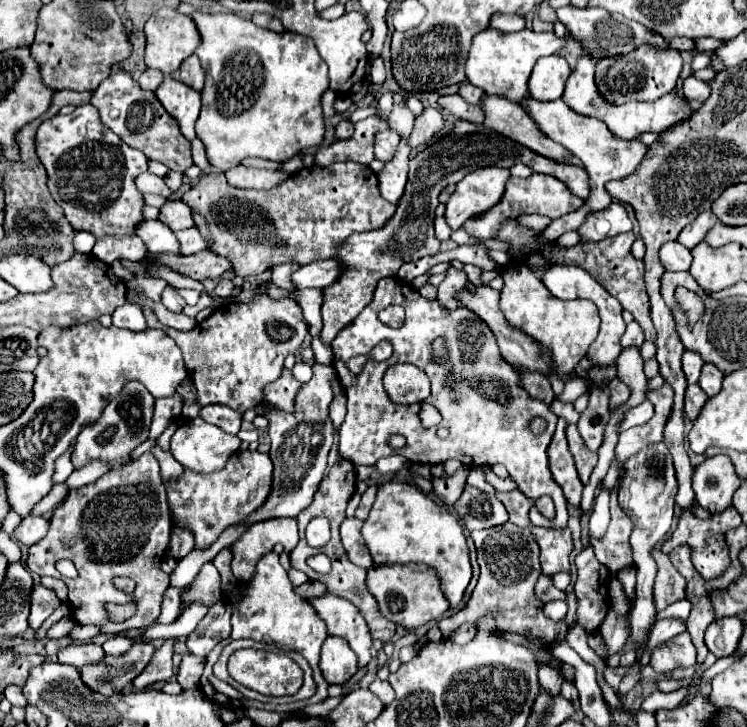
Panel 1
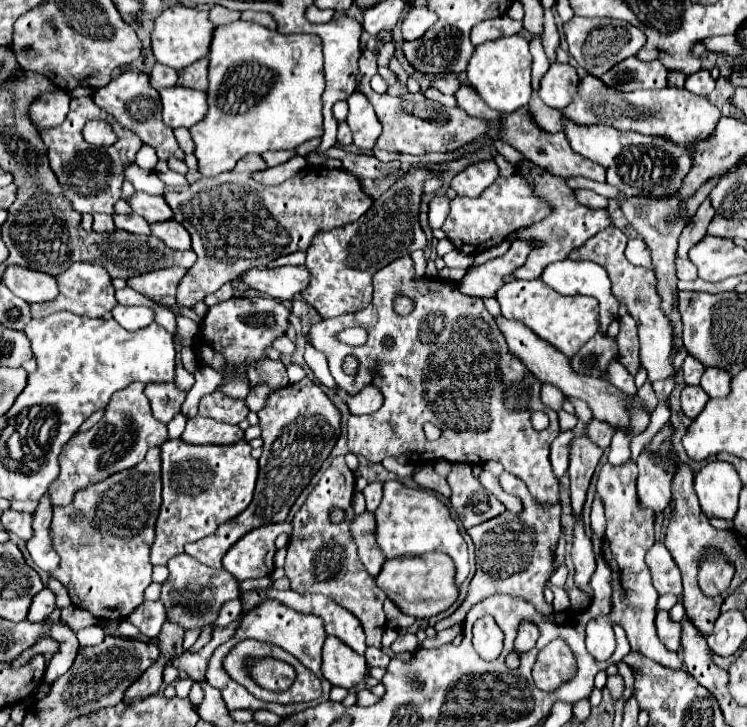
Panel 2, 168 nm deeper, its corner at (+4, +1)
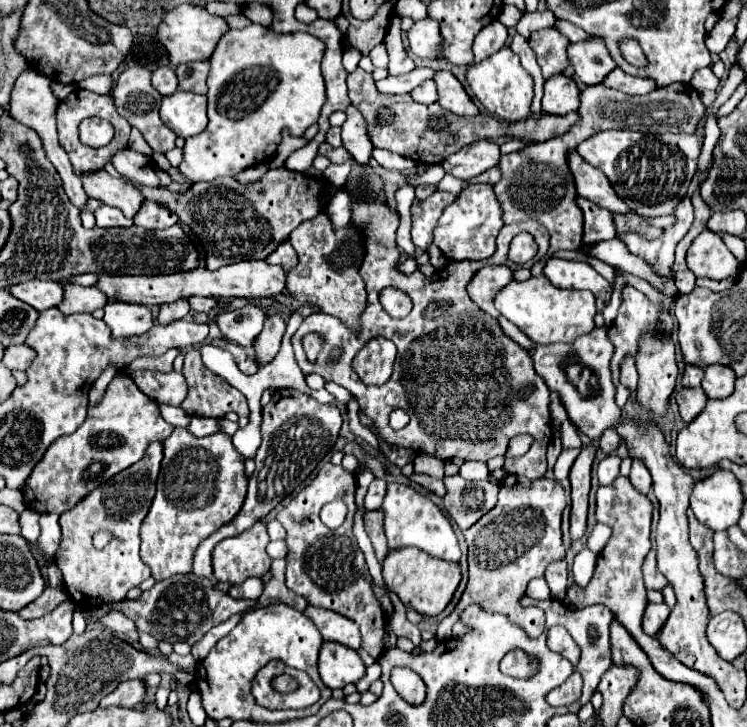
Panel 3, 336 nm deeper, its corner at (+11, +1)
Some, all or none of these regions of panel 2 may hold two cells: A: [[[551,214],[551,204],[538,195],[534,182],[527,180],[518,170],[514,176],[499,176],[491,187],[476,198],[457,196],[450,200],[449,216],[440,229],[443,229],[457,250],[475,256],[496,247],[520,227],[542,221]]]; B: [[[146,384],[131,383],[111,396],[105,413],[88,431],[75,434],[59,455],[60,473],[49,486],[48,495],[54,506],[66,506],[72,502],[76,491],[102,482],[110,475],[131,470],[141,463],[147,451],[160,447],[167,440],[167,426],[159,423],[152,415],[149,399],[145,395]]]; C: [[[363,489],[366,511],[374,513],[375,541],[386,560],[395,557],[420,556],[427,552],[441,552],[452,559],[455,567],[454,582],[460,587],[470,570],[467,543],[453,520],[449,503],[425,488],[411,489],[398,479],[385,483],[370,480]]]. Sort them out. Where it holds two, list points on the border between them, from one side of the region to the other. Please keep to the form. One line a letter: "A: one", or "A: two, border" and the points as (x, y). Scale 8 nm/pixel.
A: one
B: one
C: two, border (382, 483), (382, 496), (374, 512)

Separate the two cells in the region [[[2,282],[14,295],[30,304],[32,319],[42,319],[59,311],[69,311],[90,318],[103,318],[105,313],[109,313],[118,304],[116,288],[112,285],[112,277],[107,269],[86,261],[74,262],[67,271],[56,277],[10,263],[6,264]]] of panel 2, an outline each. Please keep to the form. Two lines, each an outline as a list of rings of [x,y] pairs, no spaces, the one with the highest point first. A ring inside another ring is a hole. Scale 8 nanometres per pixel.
[[[86,261],[74,262],[63,274],[56,275],[59,294],[50,302],[30,304],[32,319],[42,319],[59,311],[69,311],[75,315],[90,318],[103,318],[105,313],[117,306],[116,288],[112,285],[112,277],[107,269],[96,263]]]
[[[14,263],[6,264],[2,282],[28,304],[50,302],[59,294],[56,277]]]

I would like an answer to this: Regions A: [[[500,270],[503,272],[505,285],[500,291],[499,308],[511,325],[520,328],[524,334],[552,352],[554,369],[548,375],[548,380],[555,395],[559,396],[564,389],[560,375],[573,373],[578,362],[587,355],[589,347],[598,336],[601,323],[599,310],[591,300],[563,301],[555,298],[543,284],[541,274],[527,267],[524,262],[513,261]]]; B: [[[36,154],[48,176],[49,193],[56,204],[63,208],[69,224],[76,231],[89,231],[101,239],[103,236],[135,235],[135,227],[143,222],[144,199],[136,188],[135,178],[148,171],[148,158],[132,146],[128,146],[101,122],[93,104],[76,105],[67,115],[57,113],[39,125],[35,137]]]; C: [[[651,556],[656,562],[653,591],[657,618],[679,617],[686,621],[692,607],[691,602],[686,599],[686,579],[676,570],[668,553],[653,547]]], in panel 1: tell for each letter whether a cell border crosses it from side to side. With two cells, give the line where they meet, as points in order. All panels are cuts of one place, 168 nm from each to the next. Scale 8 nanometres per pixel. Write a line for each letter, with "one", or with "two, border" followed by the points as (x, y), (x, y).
A: one
B: one
C: two, border (685, 599), (681, 598), (673, 601), (658, 611)

